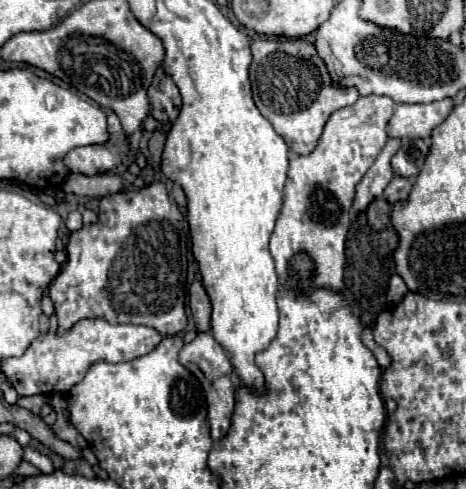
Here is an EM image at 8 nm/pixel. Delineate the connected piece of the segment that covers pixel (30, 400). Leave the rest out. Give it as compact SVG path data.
M34 395L34 397L20 397L18 399L18 405L20 407L26 407L28 411L32 411L32 413L40 413L40 407L42 405L46 405L48 403L48 399L44 397L44 395Z

